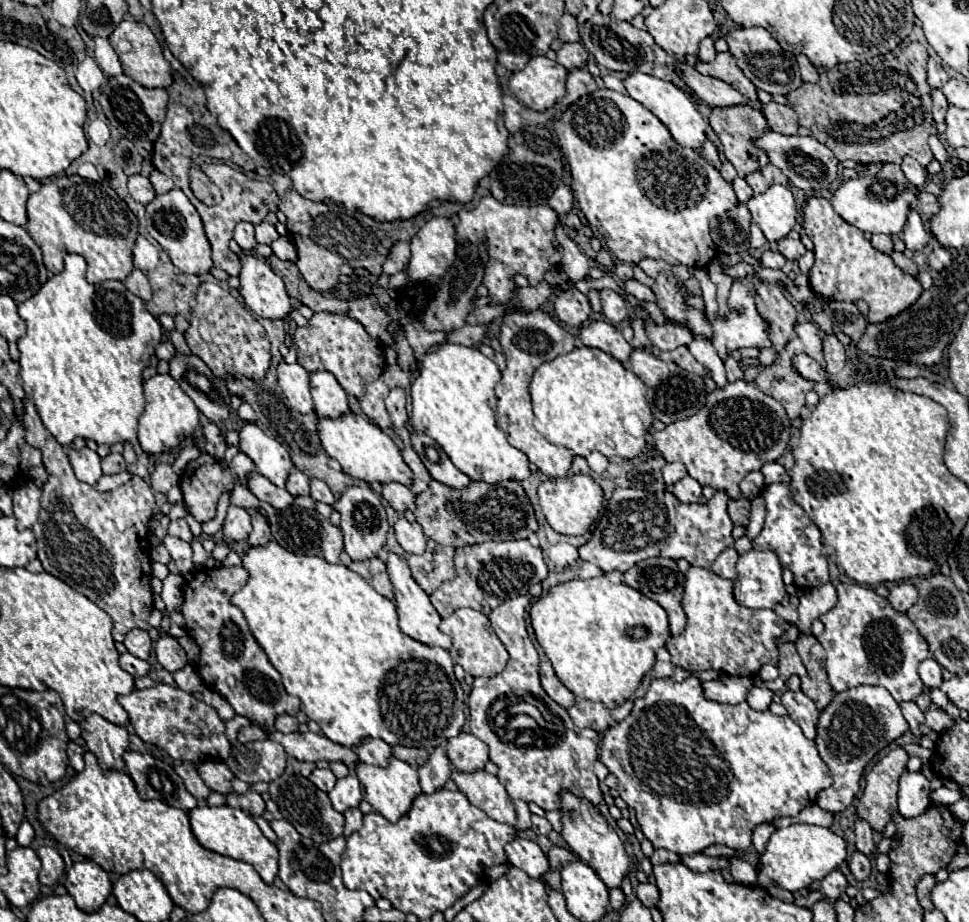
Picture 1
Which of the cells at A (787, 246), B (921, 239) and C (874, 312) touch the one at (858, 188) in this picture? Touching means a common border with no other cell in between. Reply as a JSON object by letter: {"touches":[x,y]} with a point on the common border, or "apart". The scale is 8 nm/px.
{"A":"apart","B":{"touches":[906,218]},"C":{"touches":[844,219]}}

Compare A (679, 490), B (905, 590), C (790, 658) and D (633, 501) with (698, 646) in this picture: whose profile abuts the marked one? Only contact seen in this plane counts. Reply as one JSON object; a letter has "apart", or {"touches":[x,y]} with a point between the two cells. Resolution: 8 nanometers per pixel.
{"A":"apart","B":"apart","C":{"touches":[778,655]},"D":{"touches":[700,567]}}

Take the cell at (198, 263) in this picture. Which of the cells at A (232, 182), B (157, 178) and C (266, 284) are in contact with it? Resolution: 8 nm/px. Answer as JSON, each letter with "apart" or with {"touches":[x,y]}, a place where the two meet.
{"A":{"touches":[207,237]},"B":{"touches":[166,191]},"C":"apart"}

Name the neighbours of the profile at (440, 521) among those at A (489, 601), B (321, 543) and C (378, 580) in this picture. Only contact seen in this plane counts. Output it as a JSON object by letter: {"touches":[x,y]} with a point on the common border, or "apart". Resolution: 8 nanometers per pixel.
{"A":{"touches":[490,541]},"B":"apart","C":"apart"}

